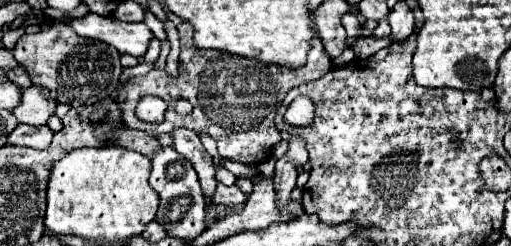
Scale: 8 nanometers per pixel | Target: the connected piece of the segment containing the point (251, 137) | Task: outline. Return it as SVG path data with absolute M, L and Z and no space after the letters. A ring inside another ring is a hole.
M188 23L178 25L180 33L180 71L176 77L168 75L166 69L152 69L142 79L130 79L122 85L118 93L118 107L122 109L122 123L130 129L142 129L150 135L168 133L172 127L190 127L196 133L206 131L218 145L218 153L224 159L256 165L270 155L274 143L282 139L282 133L274 125L276 107L282 103L284 95L308 81L324 77L330 71L330 59L322 49L320 37L314 35L312 49L308 53L308 63L300 69L284 69L278 65L268 65L256 59L246 59L238 55L230 55L224 51L202 51L192 45L192 27ZM146 95L158 95L164 101L172 101L176 97L184 97L194 105L194 111L186 117L176 115L172 107L164 115L162 123L146 123L136 117L136 105ZM168 125L168 129L166 129Z

